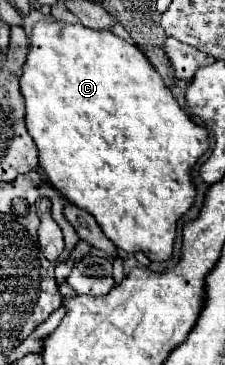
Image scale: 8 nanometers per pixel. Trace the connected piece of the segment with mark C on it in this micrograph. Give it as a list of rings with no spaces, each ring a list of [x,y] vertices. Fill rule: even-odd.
[[[39,21],[31,29],[31,45],[27,49],[27,61],[23,65],[23,73],[17,75],[19,85],[21,85],[21,95],[25,99],[25,125],[29,135],[33,137],[37,151],[39,151],[39,169],[47,175],[47,181],[73,205],[79,209],[89,211],[103,233],[123,251],[135,253],[143,251],[147,253],[149,259],[153,261],[165,261],[173,253],[173,241],[175,241],[175,231],[177,231],[177,219],[193,205],[195,199],[195,187],[191,183],[191,169],[197,163],[197,159],[209,149],[209,139],[207,139],[207,129],[195,125],[187,113],[177,105],[173,99],[171,91],[165,87],[161,75],[151,67],[147,57],[129,41],[113,35],[111,31],[95,31],[95,29],[85,29],[83,25],[77,23],[65,23],[65,21]]]

